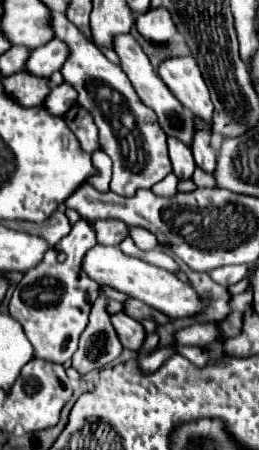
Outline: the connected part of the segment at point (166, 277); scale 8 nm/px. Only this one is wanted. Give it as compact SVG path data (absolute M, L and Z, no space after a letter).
M94 245L82 261L84 273L92 277L100 287L112 287L120 293L126 293L132 299L138 299L158 311L162 311L168 317L188 317L204 309L204 303L200 301L198 293L188 285L182 283L174 273L154 267L142 259L128 257L120 251L120 247L104 247L104 245Z

